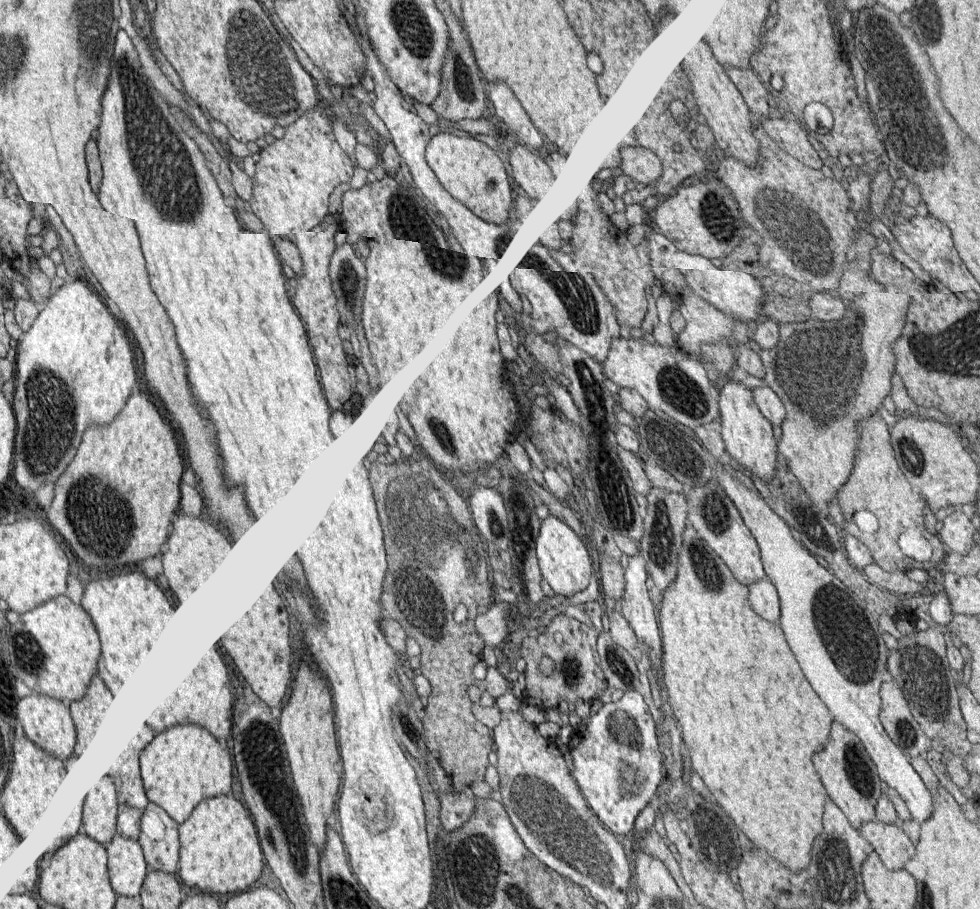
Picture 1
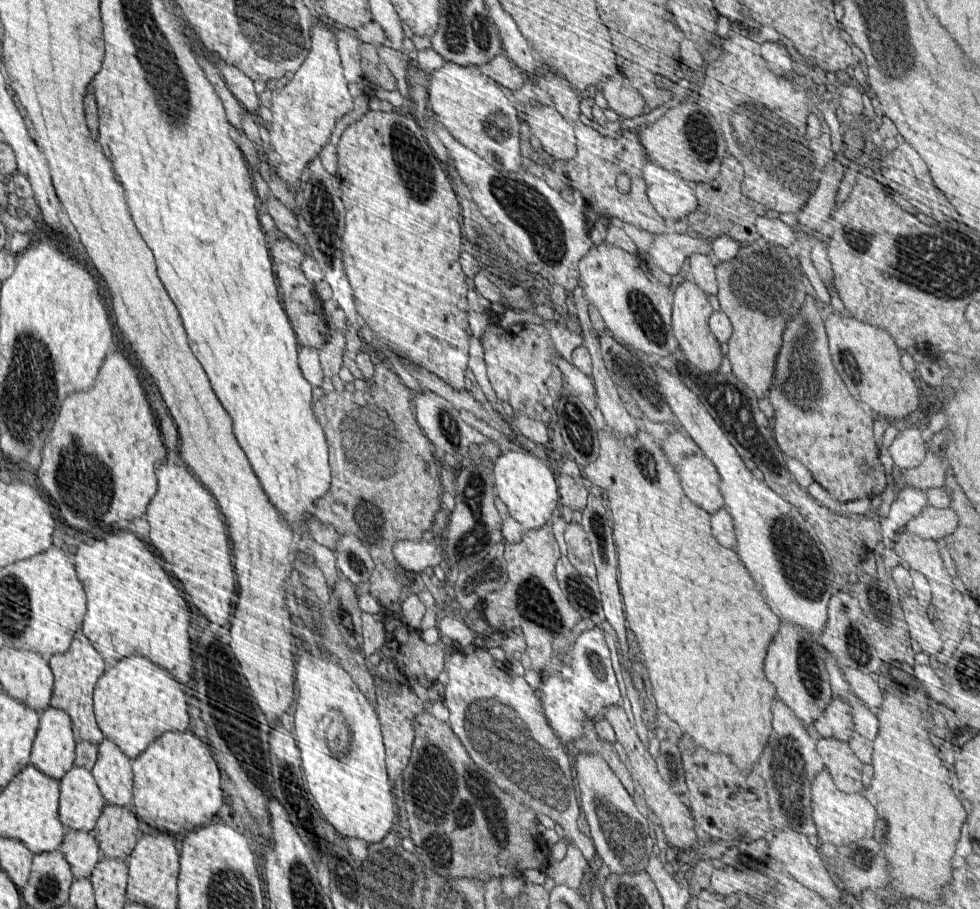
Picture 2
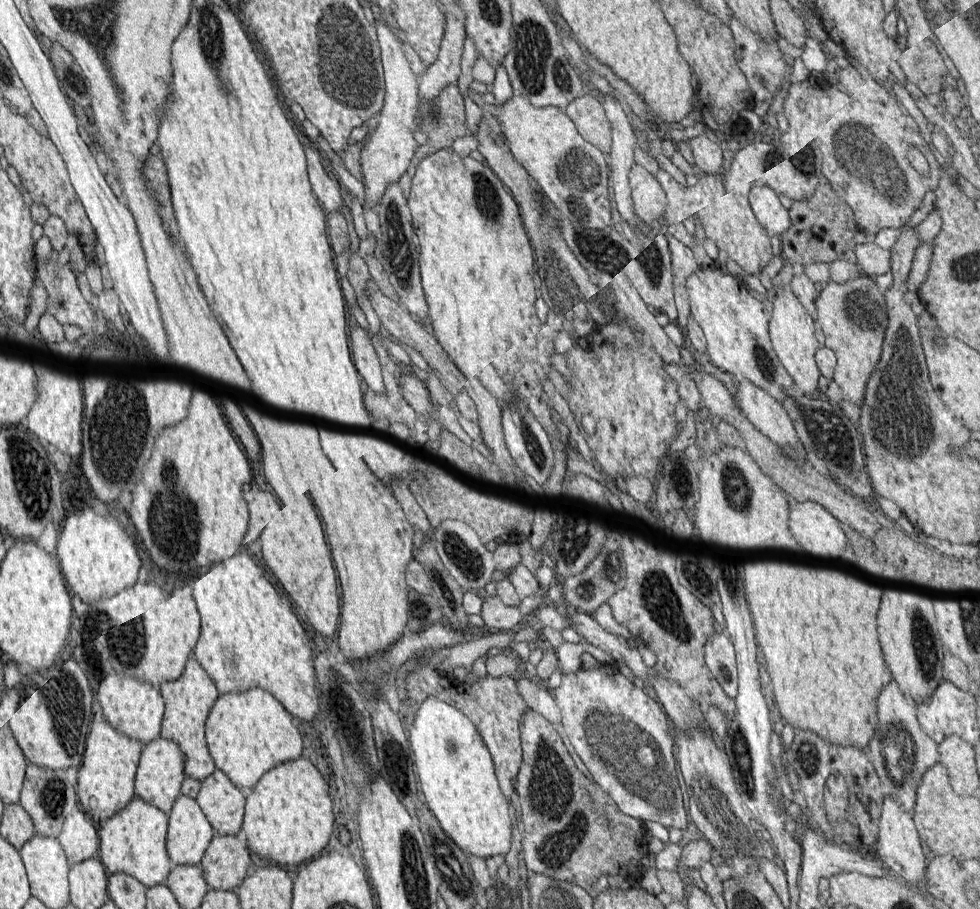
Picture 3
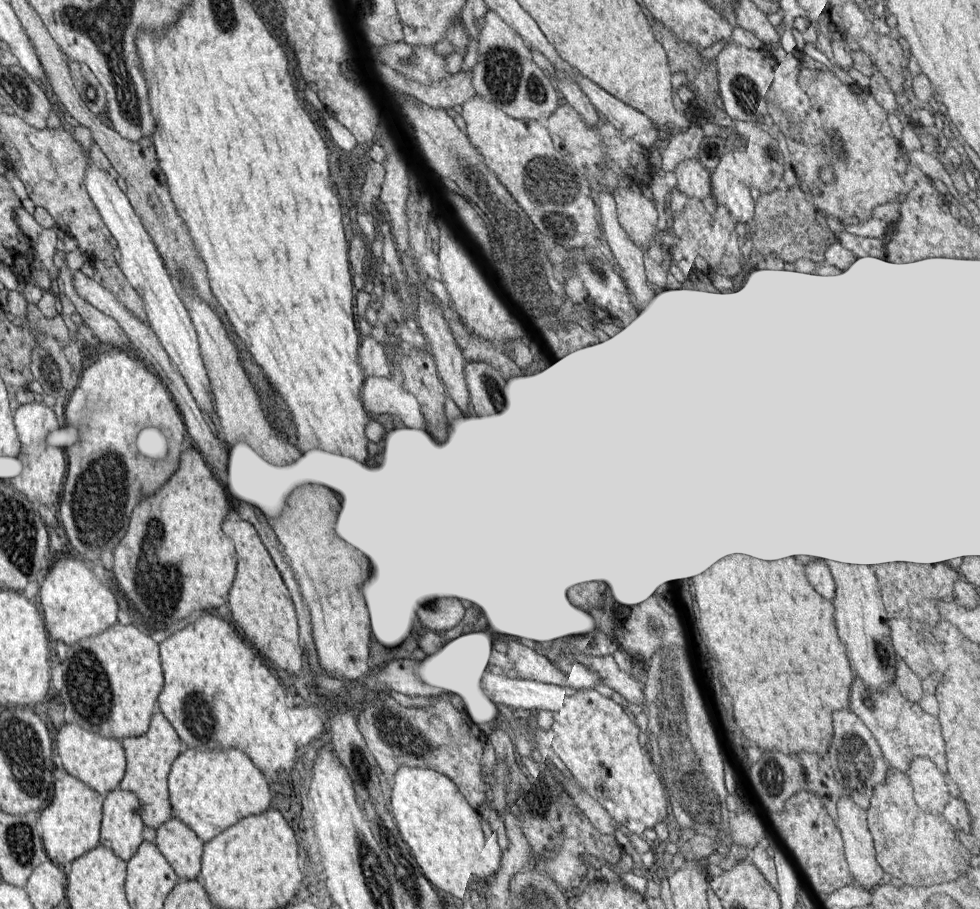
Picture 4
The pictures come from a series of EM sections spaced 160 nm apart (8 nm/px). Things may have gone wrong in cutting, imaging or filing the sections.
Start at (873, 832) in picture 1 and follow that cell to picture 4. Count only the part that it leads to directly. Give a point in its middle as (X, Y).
(932, 795)

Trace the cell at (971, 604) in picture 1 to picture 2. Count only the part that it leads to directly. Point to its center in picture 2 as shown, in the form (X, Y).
(935, 523)

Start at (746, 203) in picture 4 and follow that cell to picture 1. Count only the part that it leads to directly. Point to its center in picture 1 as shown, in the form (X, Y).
(722, 282)

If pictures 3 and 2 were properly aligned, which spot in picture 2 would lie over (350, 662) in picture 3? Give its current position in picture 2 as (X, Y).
(241, 650)

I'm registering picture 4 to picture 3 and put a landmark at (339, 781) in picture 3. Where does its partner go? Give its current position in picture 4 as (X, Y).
(304, 818)

